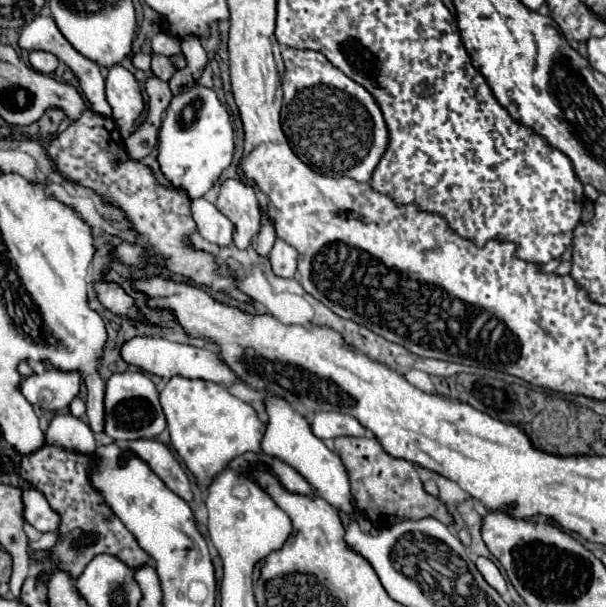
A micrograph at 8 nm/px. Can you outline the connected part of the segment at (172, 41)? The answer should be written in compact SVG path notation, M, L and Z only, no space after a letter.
M160 31L154 39L152 39L152 51L154 53L162 53L166 57L172 57L176 53L180 53L180 41L172 35L168 35L166 31Z

